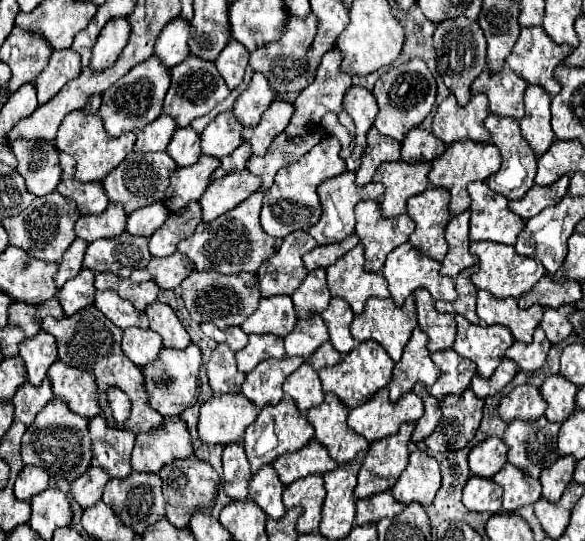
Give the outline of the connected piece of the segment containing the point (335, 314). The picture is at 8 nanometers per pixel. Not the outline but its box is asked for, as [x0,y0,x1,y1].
[322,299,354,355]

